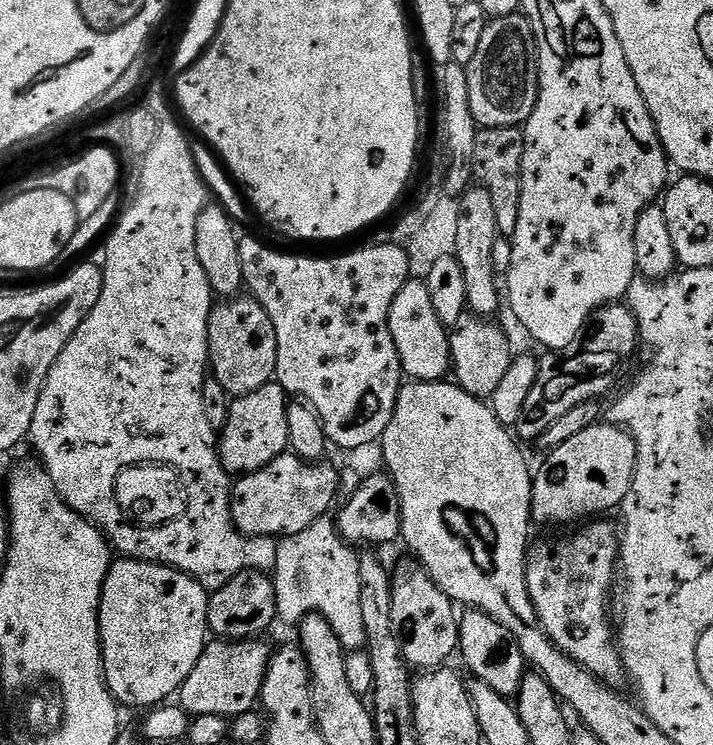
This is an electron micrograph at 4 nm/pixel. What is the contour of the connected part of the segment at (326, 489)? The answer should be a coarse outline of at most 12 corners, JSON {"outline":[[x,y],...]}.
{"outline":[[274,458],[232,484],[243,536],[306,530],[335,505],[328,462]]}

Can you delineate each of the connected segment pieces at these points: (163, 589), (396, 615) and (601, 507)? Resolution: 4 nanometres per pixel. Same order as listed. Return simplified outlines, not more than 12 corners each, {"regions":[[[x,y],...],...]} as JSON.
{"regions":[[[113,559],[100,595],[104,682],[151,710],[210,640],[209,589]],[[415,558],[391,569],[390,614],[416,670],[460,646],[453,600]],[[597,422],[545,456],[531,519],[575,525],[623,505],[636,443]]]}

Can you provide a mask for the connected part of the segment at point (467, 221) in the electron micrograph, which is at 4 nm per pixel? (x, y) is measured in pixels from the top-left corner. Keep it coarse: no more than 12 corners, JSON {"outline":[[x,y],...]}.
{"outline":[[472,186],[458,200],[455,258],[469,313],[502,308],[490,194]]}

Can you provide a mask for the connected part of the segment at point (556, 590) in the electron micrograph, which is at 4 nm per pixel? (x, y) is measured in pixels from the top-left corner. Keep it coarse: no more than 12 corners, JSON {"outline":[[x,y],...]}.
{"outline":[[607,519],[528,549],[540,627],[609,686],[620,538]]}

